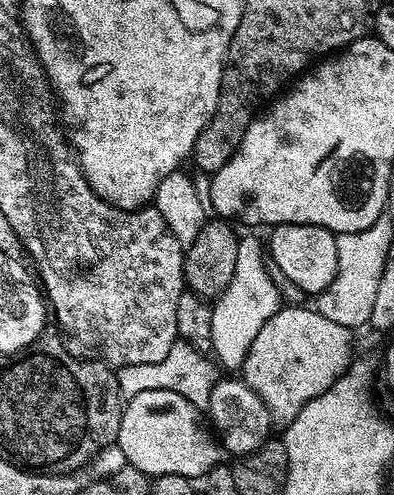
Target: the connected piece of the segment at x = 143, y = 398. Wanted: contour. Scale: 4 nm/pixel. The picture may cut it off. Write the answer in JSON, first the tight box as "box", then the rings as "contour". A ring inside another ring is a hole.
{"box":[117,389,226,479],"contour":[[[164,389],[144,390],[127,400],[119,418],[117,445],[122,449],[127,464],[148,477],[178,475],[189,479],[197,479],[196,477],[200,479],[213,467],[221,464],[226,455],[224,447],[215,437],[201,410],[182,394]]]}

